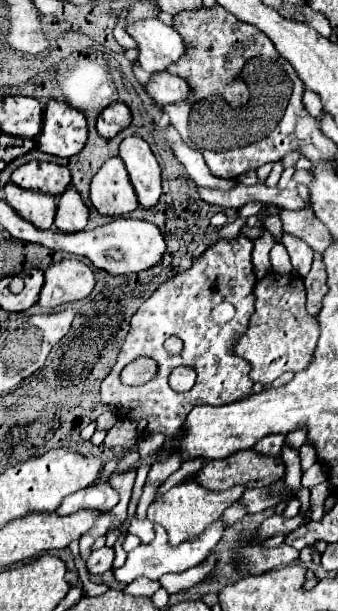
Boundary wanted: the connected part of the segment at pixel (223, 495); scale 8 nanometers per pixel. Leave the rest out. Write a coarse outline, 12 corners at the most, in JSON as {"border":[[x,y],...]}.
{"border":[[194,476],[148,506],[172,546],[202,534],[244,486],[206,490]]}

